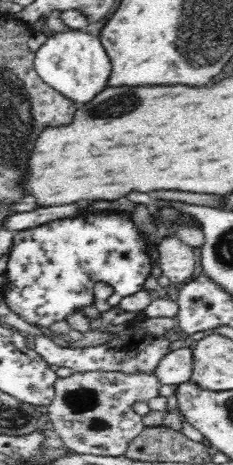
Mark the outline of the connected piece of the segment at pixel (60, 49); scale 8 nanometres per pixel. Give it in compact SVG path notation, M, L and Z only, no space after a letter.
M79 29L53 31L34 52L33 64L36 73L48 85L69 97L73 102L81 103L90 101L106 88L111 68L109 57L106 55L100 38Z

